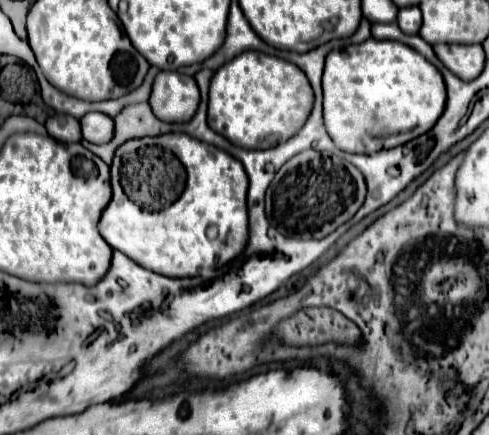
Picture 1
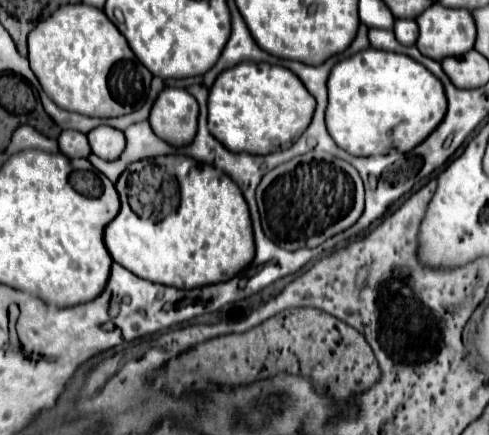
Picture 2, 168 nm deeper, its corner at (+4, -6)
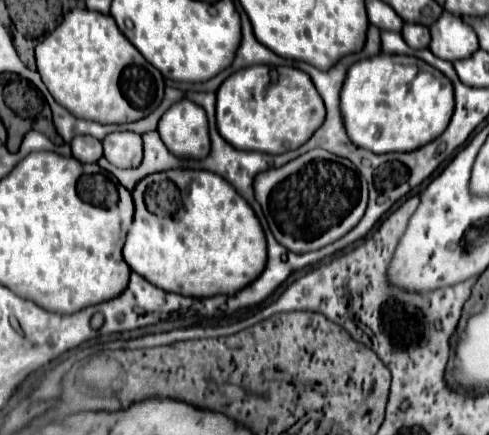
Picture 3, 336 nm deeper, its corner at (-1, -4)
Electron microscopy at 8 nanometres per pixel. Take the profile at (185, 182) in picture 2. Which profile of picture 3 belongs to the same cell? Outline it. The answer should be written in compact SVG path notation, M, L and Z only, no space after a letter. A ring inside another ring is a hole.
M173 168L151 174L141 184L143 184L141 196L145 194L147 186L153 186L153 196L163 198L163 212L155 214L147 210L145 196L143 200L135 202L133 226L123 246L125 262L133 272L137 272L145 280L167 292L179 292L183 296L195 296L195 298L235 294L239 288L251 284L251 280L255 280L259 272L263 272L267 262L267 246L261 224L253 208L247 204L247 200L225 178L207 170Z

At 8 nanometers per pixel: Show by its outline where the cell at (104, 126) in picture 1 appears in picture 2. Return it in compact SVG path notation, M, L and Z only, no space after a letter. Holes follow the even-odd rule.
M98 126L88 134L92 152L100 156L102 160L114 160L120 158L122 150L126 148L126 138L124 132L112 128L112 126Z

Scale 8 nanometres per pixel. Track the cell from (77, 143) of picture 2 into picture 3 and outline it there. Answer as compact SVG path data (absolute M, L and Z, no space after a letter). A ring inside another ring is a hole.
M75 136L71 140L71 152L79 162L97 162L103 156L101 142L93 136Z

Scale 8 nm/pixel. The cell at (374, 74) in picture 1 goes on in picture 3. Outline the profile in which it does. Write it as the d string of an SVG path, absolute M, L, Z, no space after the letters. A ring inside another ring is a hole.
M381 52L347 70L341 88L341 116L355 146L375 154L411 152L447 128L453 116L453 86L439 70L417 58Z

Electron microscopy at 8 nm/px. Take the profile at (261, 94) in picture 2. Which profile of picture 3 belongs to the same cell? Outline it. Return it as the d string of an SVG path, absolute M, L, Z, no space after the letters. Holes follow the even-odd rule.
M267 64L241 68L235 74L231 74L217 90L217 130L237 150L257 150L265 154L283 154L285 150L295 150L313 136L319 124L323 124L323 120L325 120L323 100L317 94L311 78L297 68L289 66L273 68ZM273 72L277 72L275 78L271 76Z

